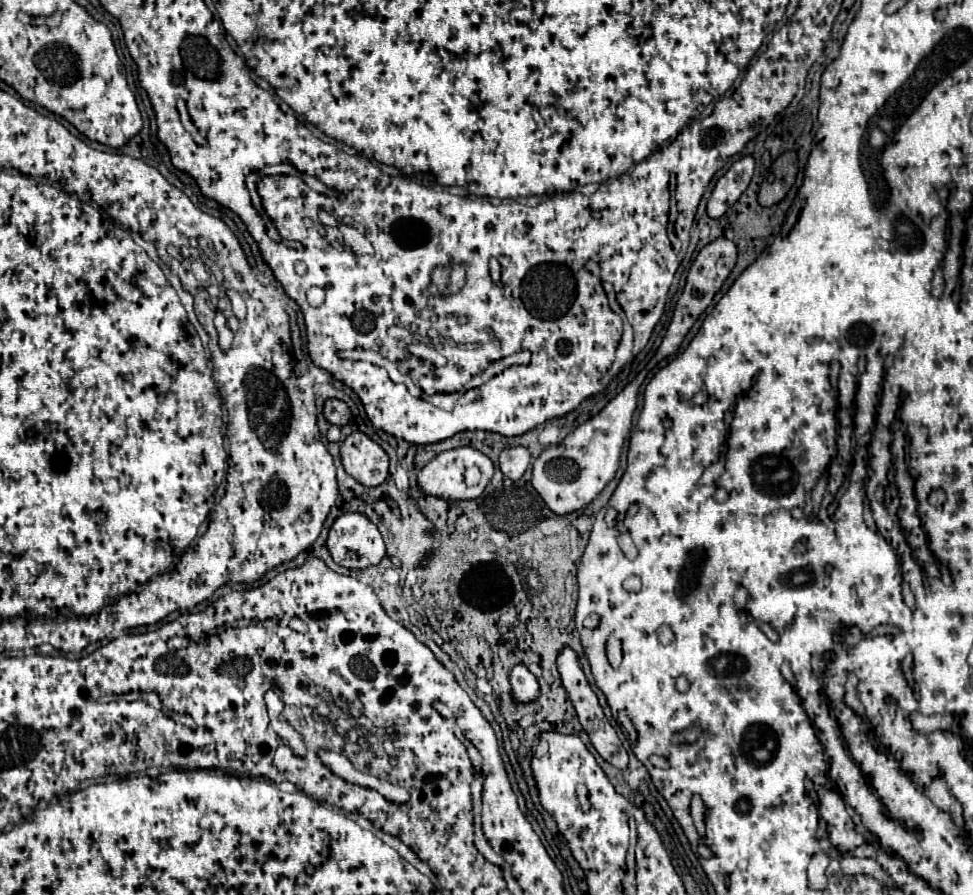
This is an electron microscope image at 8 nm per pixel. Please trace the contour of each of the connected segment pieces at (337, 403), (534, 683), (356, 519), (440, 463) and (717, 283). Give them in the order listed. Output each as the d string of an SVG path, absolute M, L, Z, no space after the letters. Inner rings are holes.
M329 399L325 403L325 417L327 417L327 421L331 425L343 427L343 425L347 425L351 421L353 415L351 415L351 409L347 407L345 401L341 401L341 399Z
M523 663L511 669L509 683L511 683L511 697L515 699L515 703L531 703L537 701L541 695L537 677Z
M343 513L329 529L329 553L343 567L365 569L385 557L385 543L371 519L361 513Z
M459 447L459 449L451 449L451 451L445 451L441 455L437 455L433 461L429 461L423 471L419 473L419 487L427 493L427 495L435 495L435 497L443 497L443 499L453 499L453 501L459 501L459 499L477 499L483 489L487 487L487 483L491 481L495 473L495 465L493 461L483 455L481 451L473 449L473 447ZM469 467L477 467L481 471L481 479L477 485L469 487L465 485L465 471Z
M719 237L715 241L711 241L709 245L705 245L697 259L693 261L691 269L689 269L689 275L687 275L687 283L683 287L683 293L675 305L675 313L673 313L673 319L669 323L669 329L667 329L667 335L663 337L661 345L656 351L652 359L665 359L669 356L675 355L683 337L687 335L687 331L691 329L691 325L697 321L697 317L707 309L707 305L713 301L715 293L721 289L723 281L729 277L733 265L737 261L737 247L733 241L725 239L725 237Z

